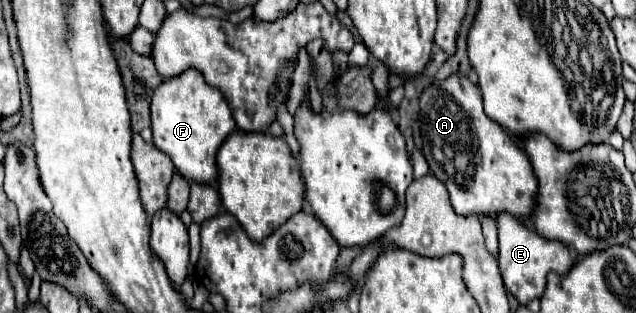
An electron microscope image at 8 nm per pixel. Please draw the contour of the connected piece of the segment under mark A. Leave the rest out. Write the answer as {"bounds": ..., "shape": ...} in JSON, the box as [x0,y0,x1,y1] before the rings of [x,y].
{"bounds":[419,73,537,219],"shape":[[[451,73],[441,85],[433,83],[421,93],[419,109],[423,155],[431,173],[445,183],[459,215],[497,215],[501,211],[519,219],[529,215],[537,193],[533,167],[517,141],[485,115],[483,97],[475,83],[461,73]]]}

